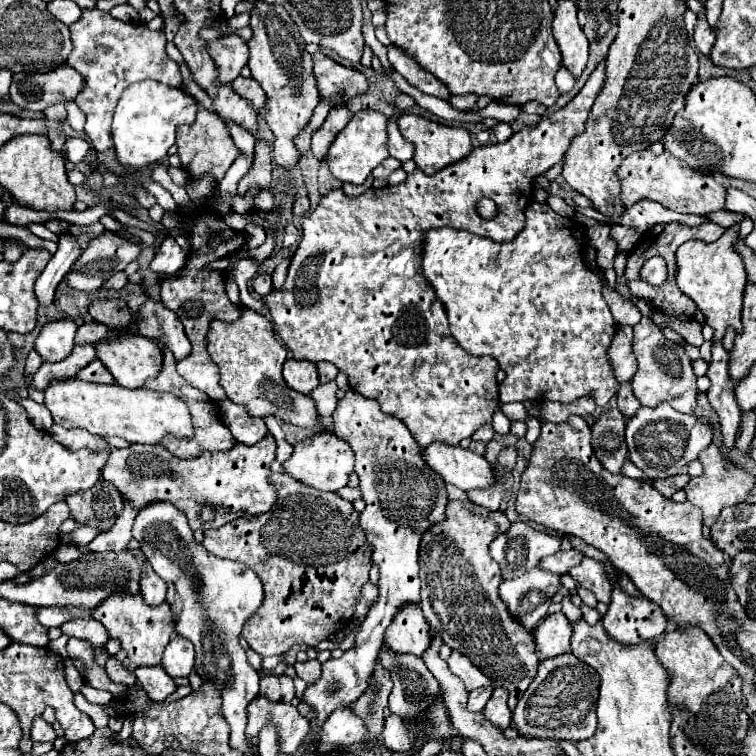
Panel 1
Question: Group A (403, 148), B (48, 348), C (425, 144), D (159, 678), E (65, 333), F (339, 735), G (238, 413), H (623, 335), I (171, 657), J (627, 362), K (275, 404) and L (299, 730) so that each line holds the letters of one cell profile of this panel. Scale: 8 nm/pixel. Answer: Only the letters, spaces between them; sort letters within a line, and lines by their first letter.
A
B E
C
D
F
G
H J
I
K
L

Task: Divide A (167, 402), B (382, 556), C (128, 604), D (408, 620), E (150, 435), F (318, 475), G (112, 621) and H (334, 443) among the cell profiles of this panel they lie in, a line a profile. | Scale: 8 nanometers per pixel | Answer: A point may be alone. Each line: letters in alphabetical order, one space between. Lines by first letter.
A E
B
C G
D
F H

